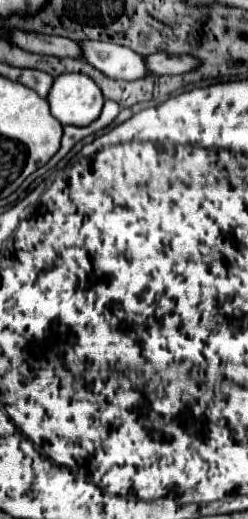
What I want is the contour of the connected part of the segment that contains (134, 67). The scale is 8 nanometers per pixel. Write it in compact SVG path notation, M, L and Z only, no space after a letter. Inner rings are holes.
M86 40L80 46L84 48L84 60L114 80L138 80L138 78L144 78L150 74L146 68L144 56L126 48L126 46L120 46L114 42L102 42L102 40L96 40L96 42Z

